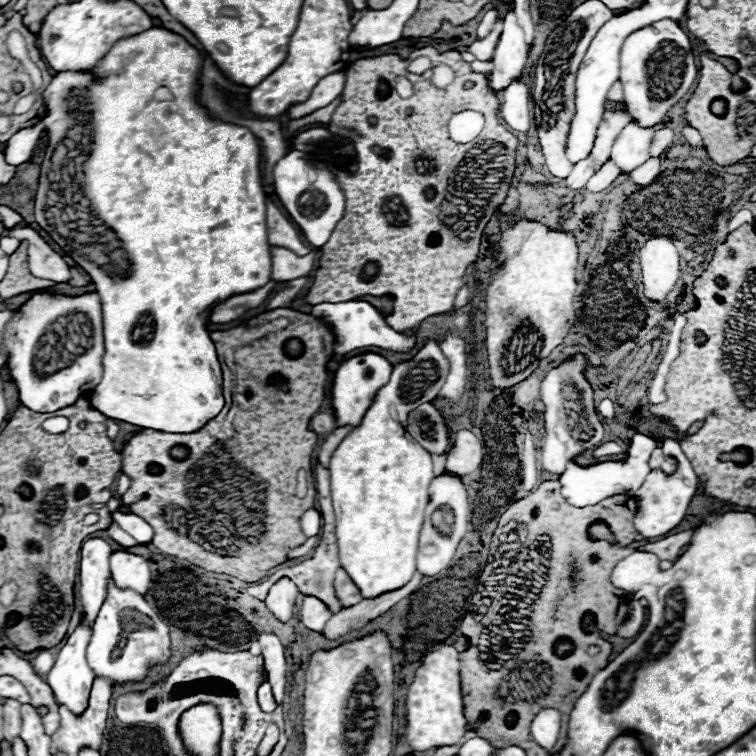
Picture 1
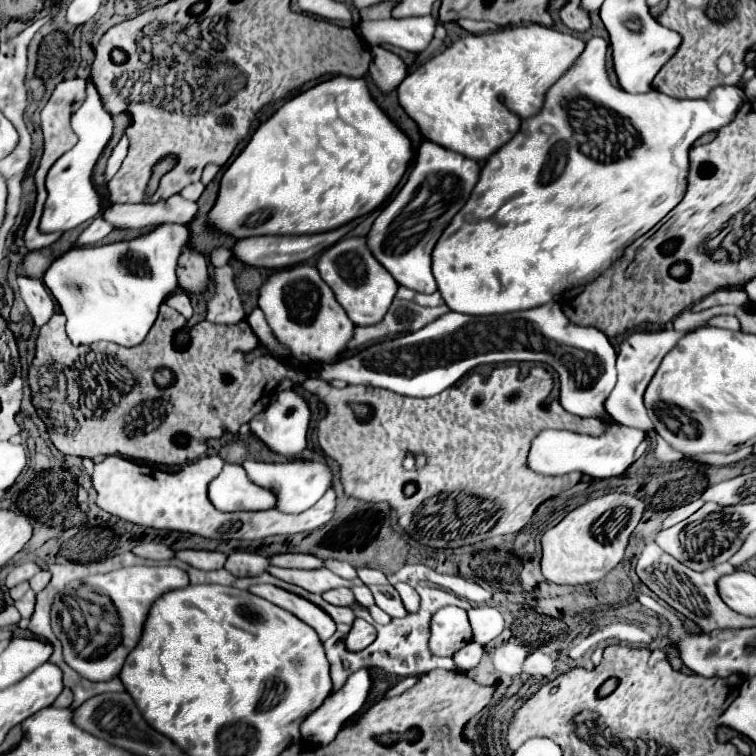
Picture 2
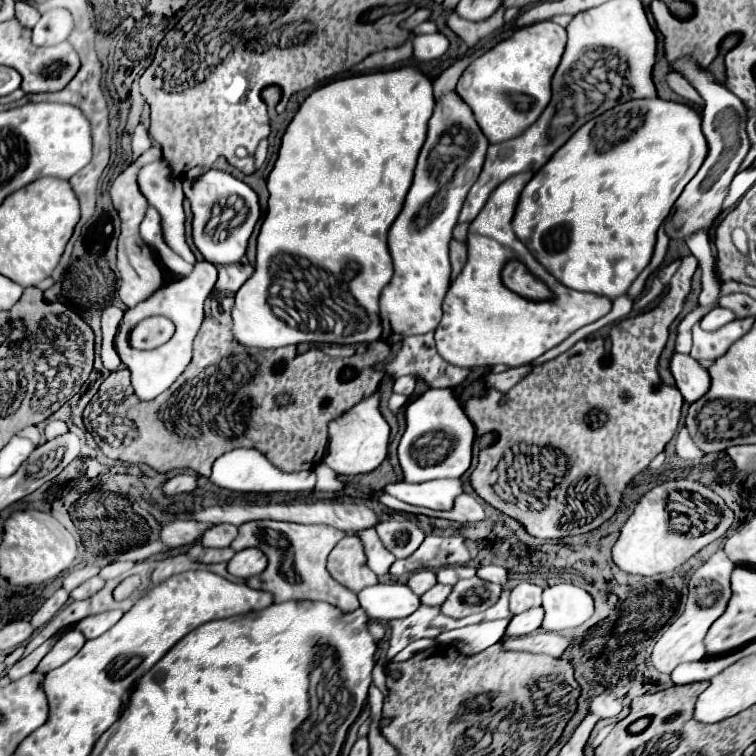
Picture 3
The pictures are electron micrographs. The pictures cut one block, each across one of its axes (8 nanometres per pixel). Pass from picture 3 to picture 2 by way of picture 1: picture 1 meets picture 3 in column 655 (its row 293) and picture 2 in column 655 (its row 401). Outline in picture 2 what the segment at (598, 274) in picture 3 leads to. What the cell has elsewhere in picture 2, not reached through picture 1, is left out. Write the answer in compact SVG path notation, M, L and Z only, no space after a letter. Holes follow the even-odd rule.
M594 36L586 42L586 48L576 60L576 64L572 64L572 68L568 68L566 74L546 92L542 110L536 116L522 120L520 130L514 134L514 138L488 158L488 162L480 172L480 180L472 196L468 198L464 208L452 218L452 224L448 224L448 228L436 242L436 248L432 250L432 272L436 278L438 290L452 312L470 314L470 316L520 312L528 308L538 308L572 286L580 286L596 280L604 270L608 270L622 256L626 246L630 246L636 238L640 238L654 224L658 224L684 198L686 184L688 184L690 146L702 134L716 132L724 124L728 124L736 116L740 104L744 102L744 92L736 86L718 86L704 100L676 100L666 94L660 94L658 90L650 90L646 94L628 94L622 88L614 88L610 84L606 74L606 50L608 50L608 44L602 38Z

